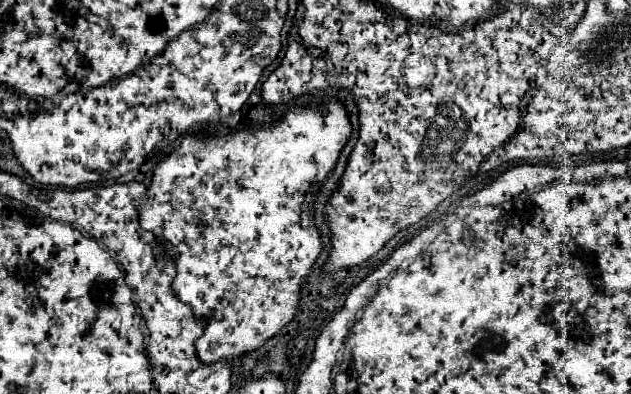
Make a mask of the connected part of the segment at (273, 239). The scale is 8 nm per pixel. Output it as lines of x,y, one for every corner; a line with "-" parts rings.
331,101
327,105
319,105
319,107
311,105
307,109
291,107
289,113
285,115
285,119
273,127
263,127
263,129
247,127
247,129
239,129
227,137
185,137
181,141
181,145
169,157
159,161
159,165
155,167
153,183
147,187
147,201
143,201
139,205
139,215
141,215
139,221
141,221
143,229
149,229
151,233
169,241
177,249
177,255
179,255
177,257
177,277
173,279
173,291
177,293
177,297
183,303
189,303
197,317
211,317
207,327
205,327
203,337
195,341
197,355
199,355
199,359
203,359
203,363
215,363
221,359
227,359
233,363
239,355
261,347
269,337
273,337
283,325
287,325
293,319
297,305
299,305
299,299
301,299
299,297
301,281
311,271
315,259
321,253
321,241
319,241
317,229
315,227
303,229
299,225
301,203
303,203
303,197
313,187
317,189
321,185
321,181
327,177
327,173
335,167
339,151
345,145
345,141
349,139
349,135
351,135
351,123
349,123
347,111
337,101

